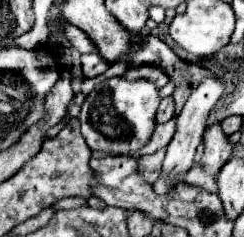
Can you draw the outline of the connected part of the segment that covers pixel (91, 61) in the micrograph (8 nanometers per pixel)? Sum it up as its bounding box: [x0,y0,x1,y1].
[81,52,109,78]

